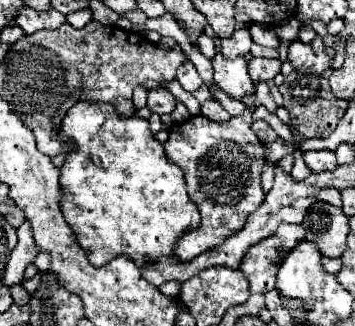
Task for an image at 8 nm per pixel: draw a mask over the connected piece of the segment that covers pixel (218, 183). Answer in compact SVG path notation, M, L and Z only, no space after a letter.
M256 107L245 110L245 114L231 118L225 124L211 122L207 118L193 118L175 124L169 132L169 140L163 144L169 162L183 170L189 198L201 212L201 226L191 230L187 236L181 236L181 242L177 242L175 256L183 262L219 246L231 234L241 230L247 214L265 200L265 192L261 188L265 148L251 132L253 108Z

